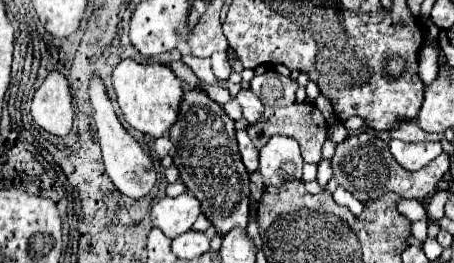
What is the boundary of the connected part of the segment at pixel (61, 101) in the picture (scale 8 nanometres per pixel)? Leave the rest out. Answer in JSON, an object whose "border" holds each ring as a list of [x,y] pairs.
{"border":[[[50,71],[32,99],[32,117],[36,125],[58,137],[68,135],[74,117],[70,99],[66,77],[60,71]]]}

